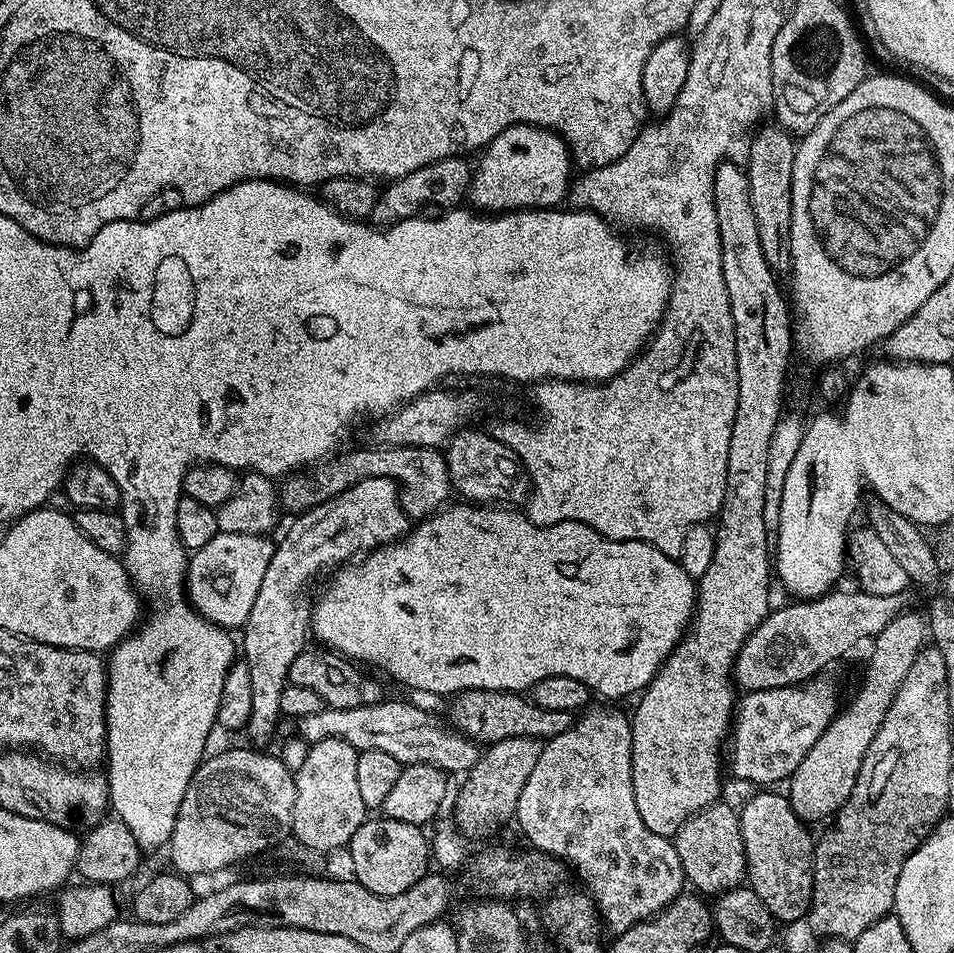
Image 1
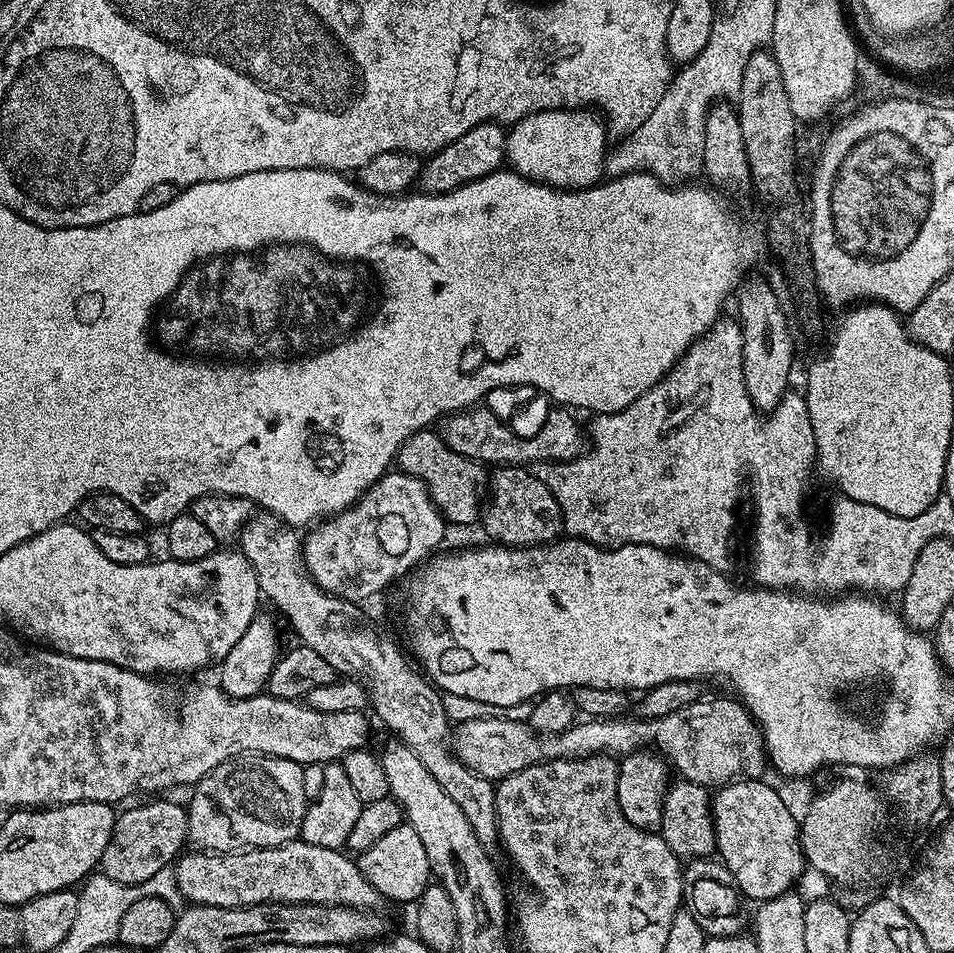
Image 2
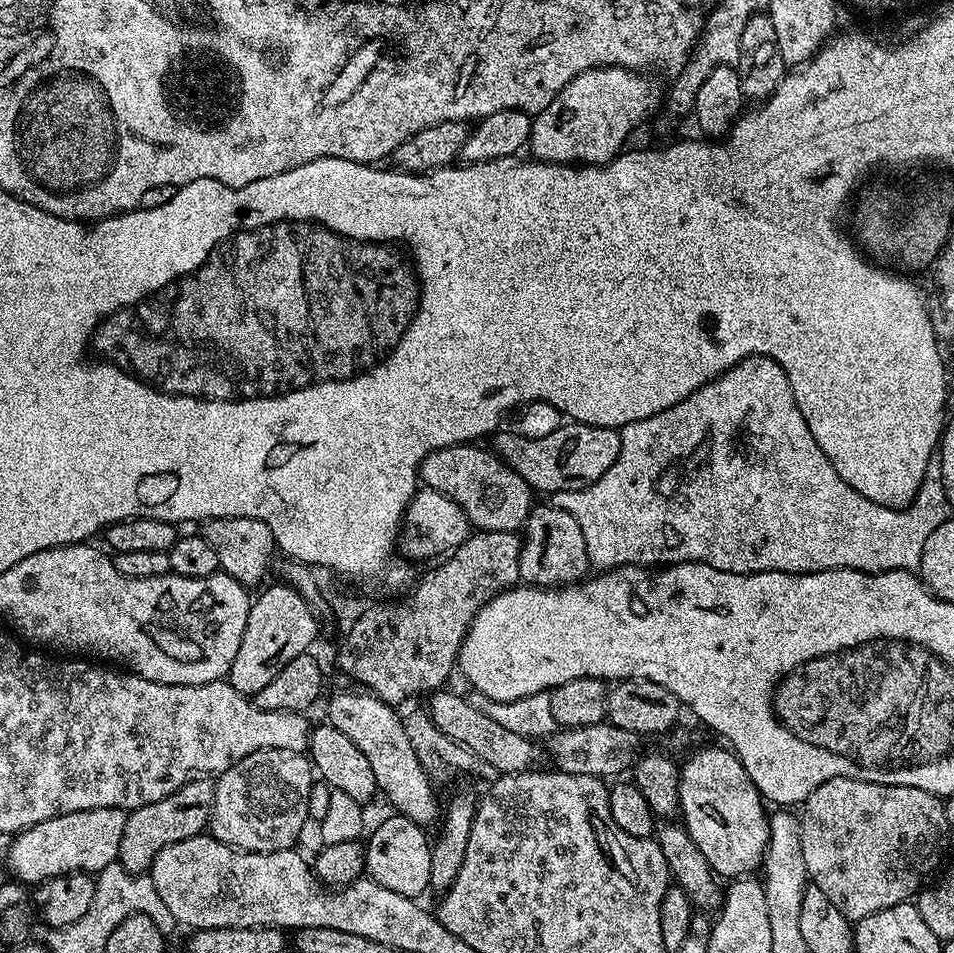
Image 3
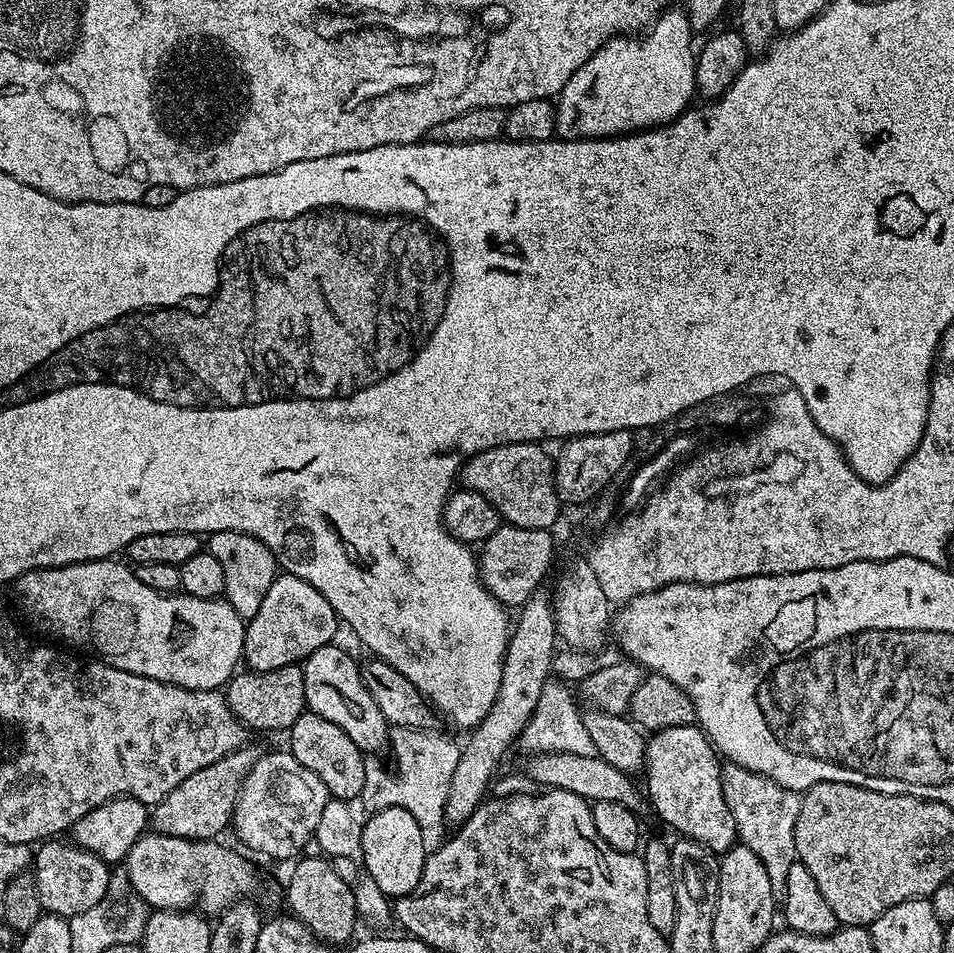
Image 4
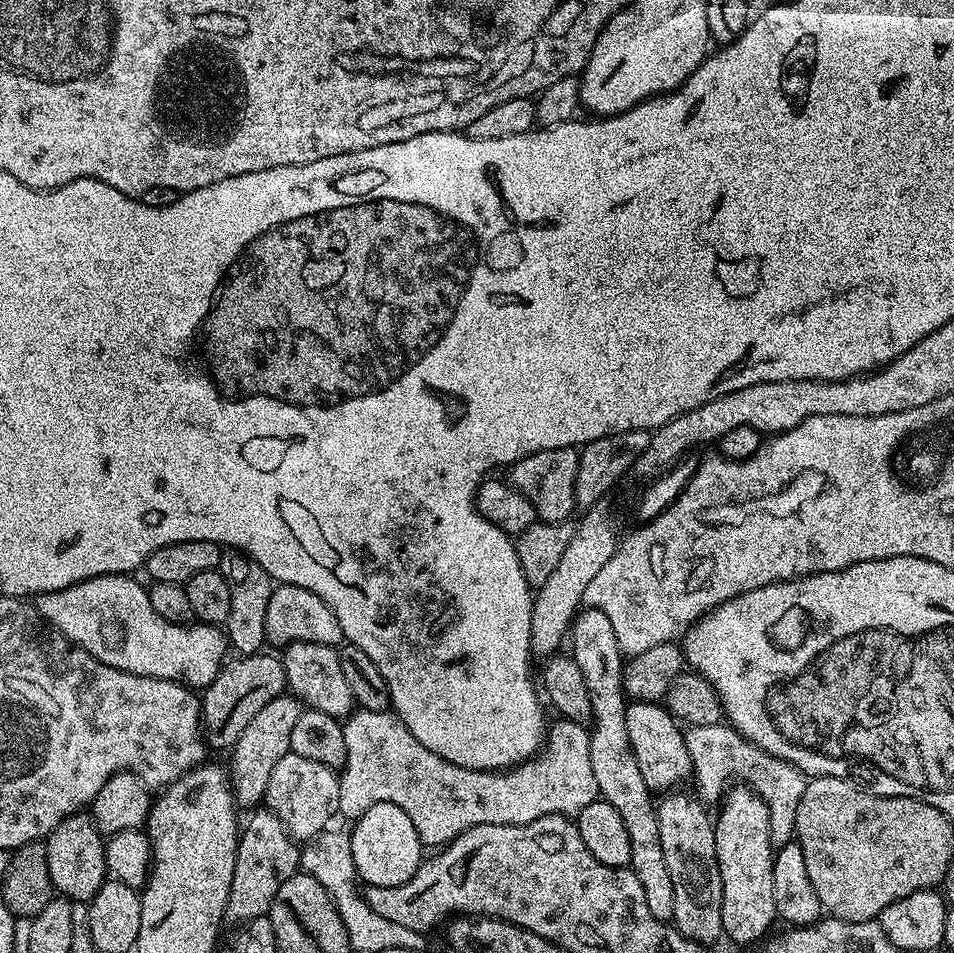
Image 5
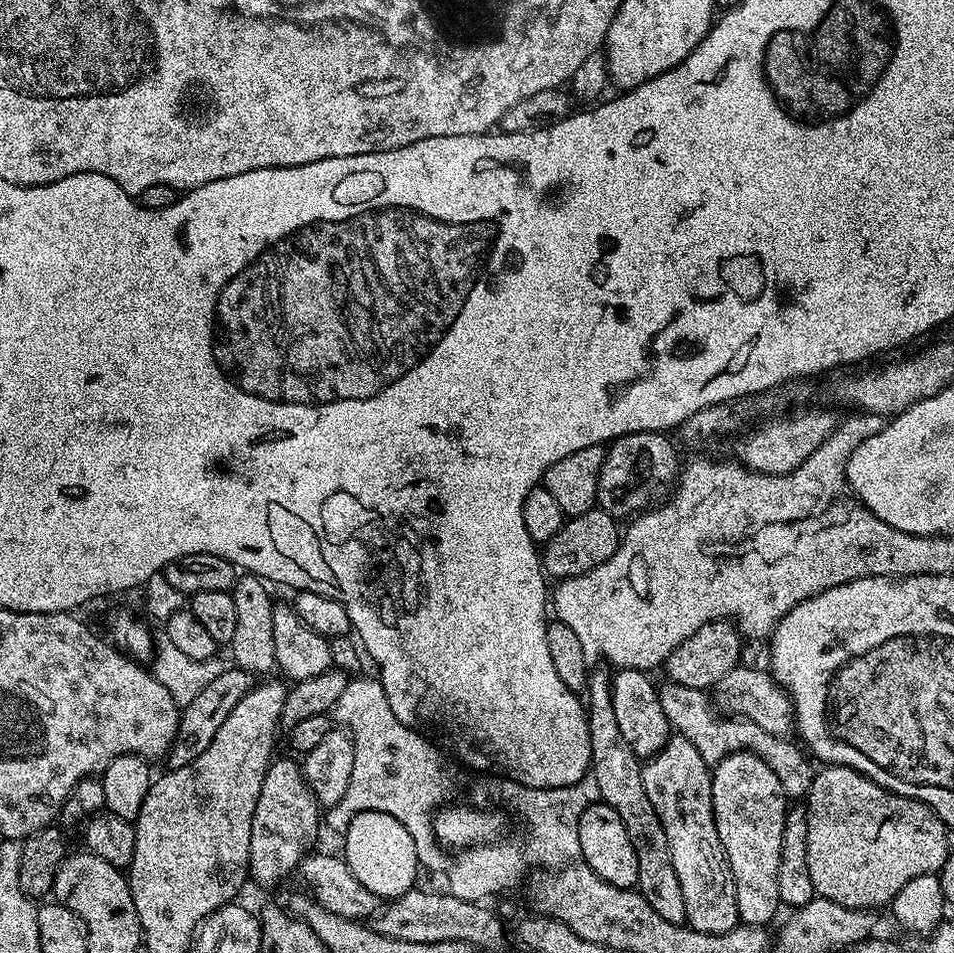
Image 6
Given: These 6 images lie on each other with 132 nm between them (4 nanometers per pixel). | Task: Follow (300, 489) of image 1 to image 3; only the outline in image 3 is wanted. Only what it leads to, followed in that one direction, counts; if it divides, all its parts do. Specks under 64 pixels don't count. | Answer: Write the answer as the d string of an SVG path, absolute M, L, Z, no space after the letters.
M475 443L455 444L434 450L420 464L419 483L446 494L468 515L469 525L481 532L519 533L534 507L534 490L505 460Z

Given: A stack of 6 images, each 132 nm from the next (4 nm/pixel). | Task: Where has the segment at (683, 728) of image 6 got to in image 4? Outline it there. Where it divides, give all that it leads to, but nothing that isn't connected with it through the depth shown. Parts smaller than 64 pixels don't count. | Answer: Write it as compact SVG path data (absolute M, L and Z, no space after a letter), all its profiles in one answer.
M725 763L722 768L722 790L730 812L734 814L736 835L766 866L773 892L786 890L786 877L790 866L798 863L794 846L794 826L798 826L798 810L802 810L801 793L780 786L758 772L746 770L743 764Z

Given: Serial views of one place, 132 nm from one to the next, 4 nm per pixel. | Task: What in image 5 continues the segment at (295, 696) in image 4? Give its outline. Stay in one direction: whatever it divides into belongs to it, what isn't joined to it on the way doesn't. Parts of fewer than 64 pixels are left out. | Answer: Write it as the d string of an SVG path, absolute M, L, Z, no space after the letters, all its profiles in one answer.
M261 650L252 656L237 655L236 660L229 659L221 667L220 672L203 689L200 702L200 719L205 741L216 748L231 749L238 742L242 730L250 726L254 714L266 706L266 702L274 702L274 698L285 695L288 679L284 669L284 661L279 655L267 656Z

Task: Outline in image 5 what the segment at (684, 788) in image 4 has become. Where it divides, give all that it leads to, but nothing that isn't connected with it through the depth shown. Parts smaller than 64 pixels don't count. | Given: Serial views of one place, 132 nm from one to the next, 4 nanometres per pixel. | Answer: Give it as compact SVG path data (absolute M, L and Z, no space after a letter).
M646 700L629 703L626 710L626 730L630 734L630 746L634 750L634 758L638 758L638 770L642 770L642 779L653 793L667 793L683 785L680 783L691 777L692 763L686 750L684 732L678 727L676 717L667 707Z

